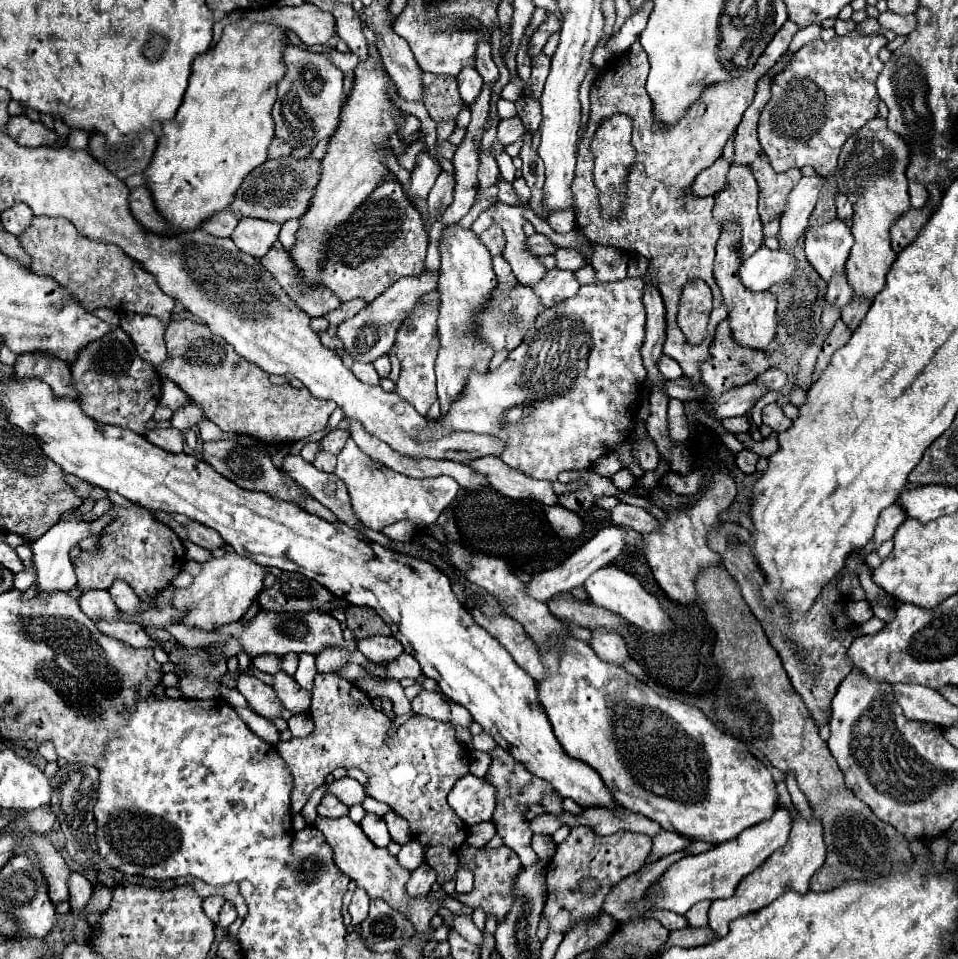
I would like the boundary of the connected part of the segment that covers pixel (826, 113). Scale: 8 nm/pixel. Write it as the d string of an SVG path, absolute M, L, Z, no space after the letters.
M851 31L845 37L835 37L833 41L825 43L821 39L803 45L795 55L793 61L787 65L783 73L779 73L771 83L771 99L761 111L759 119L759 141L769 157L773 169L777 173L785 173L793 167L813 165L819 175L831 177L837 167L837 157L843 143L855 135L869 119L877 117L879 95L875 89L875 81L883 63L879 61L879 51L887 45L885 35L861 35Z

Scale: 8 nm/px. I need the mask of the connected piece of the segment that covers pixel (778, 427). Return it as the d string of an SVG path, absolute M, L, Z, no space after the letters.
M771 403L763 409L763 423L769 425L775 433L781 433L781 431L787 431L793 421L789 417L785 417L785 413L781 411L781 407L777 403Z

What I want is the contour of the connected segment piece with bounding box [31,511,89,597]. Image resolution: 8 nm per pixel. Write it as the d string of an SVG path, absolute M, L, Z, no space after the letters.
M73 511L73 513L69 513L67 519L61 519L59 523L55 523L45 535L31 541L33 567L35 567L35 573L37 573L37 579L35 579L37 597L51 595L51 593L57 593L57 591L71 591L77 585L77 577L75 577L73 565L69 561L69 551L71 551L73 545L77 545L85 537L89 537L89 523L85 523L81 519L79 511Z

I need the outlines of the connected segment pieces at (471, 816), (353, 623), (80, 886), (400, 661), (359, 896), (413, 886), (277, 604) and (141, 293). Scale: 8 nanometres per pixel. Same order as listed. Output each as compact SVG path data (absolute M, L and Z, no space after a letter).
M469 773L459 779L459 783L455 783L447 803L457 813L457 817L471 827L491 819L495 809L495 791L487 787L485 779L479 779Z
M347 607L347 627L355 633L357 639L371 635L391 635L391 629L371 607Z
M71 873L71 911L81 911L91 899L93 887L81 873Z
M401 653L397 659L393 659L391 663L385 663L383 667L387 669L387 679L401 681L403 677L417 679L421 675L419 663L413 659L413 655L407 655L407 653Z
M355 889L353 901L349 905L349 915L351 915L351 925L359 925L365 921L369 913L369 895L363 889Z
M423 863L419 865L413 873L411 873L411 879L407 881L405 885L405 891L409 897L419 897L419 895L427 895L431 891L431 885L435 883L435 871Z
M283 571L277 581L269 587L263 589L257 597L257 603L263 611L311 611L311 609L319 609L319 611L331 611L333 607L347 607L345 599L333 597L331 591L327 591L323 585L307 579L305 575L299 573L287 573Z
M33 217L31 225L23 235L19 235L23 249L31 255L31 271L37 275L53 277L63 289L67 287L69 295L79 301L87 311L107 307L119 313L135 311L143 315L155 315L169 321L175 301L165 295L151 273L147 273L139 263L131 261L117 245L101 245L81 237L67 219L51 217Z

